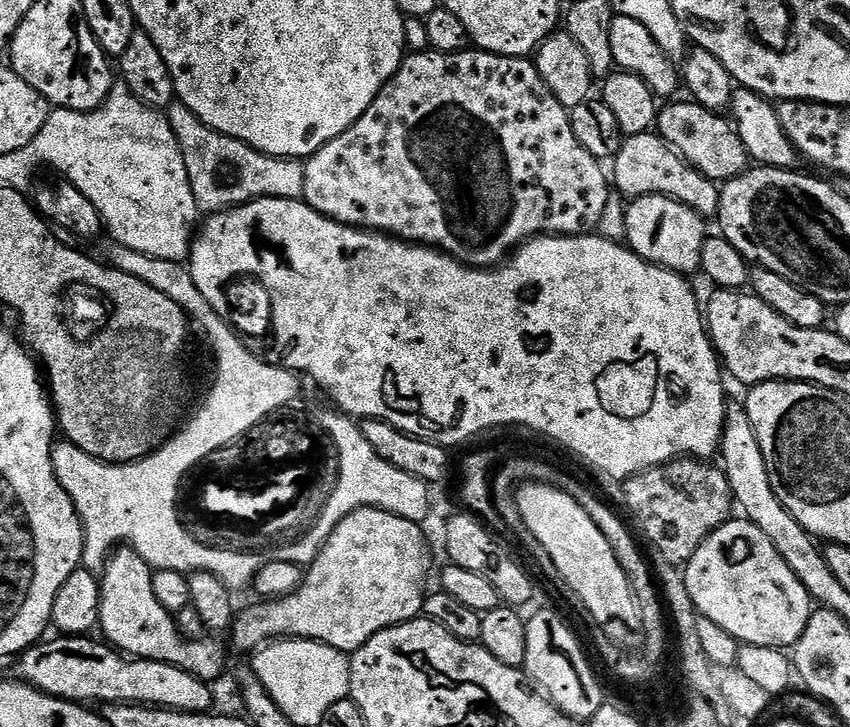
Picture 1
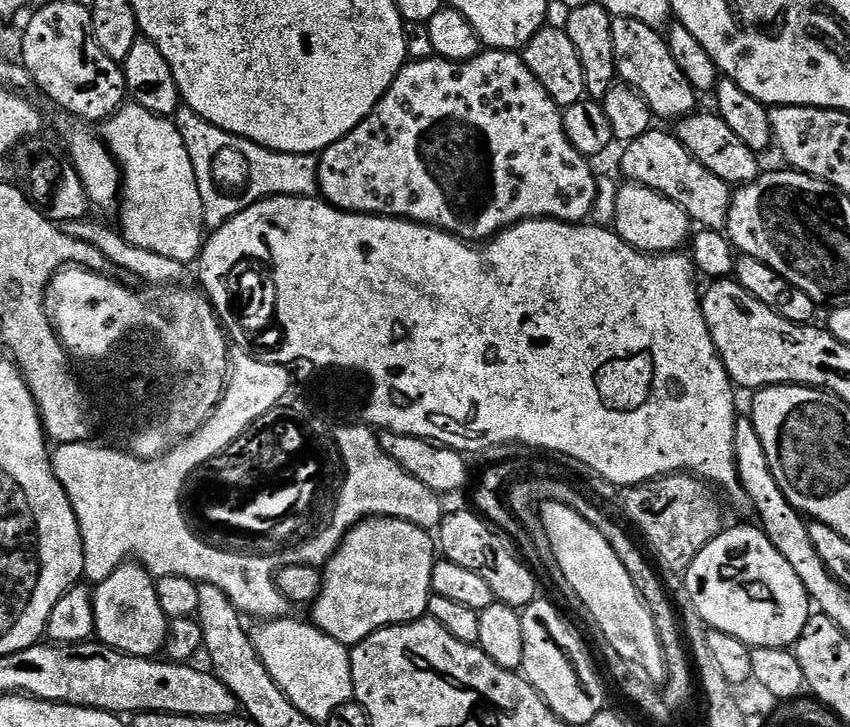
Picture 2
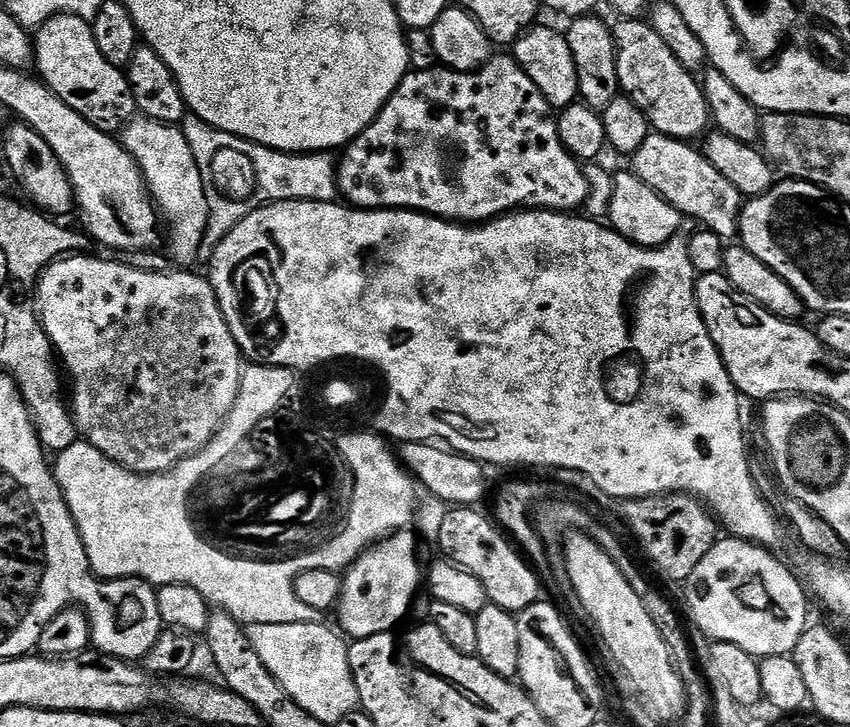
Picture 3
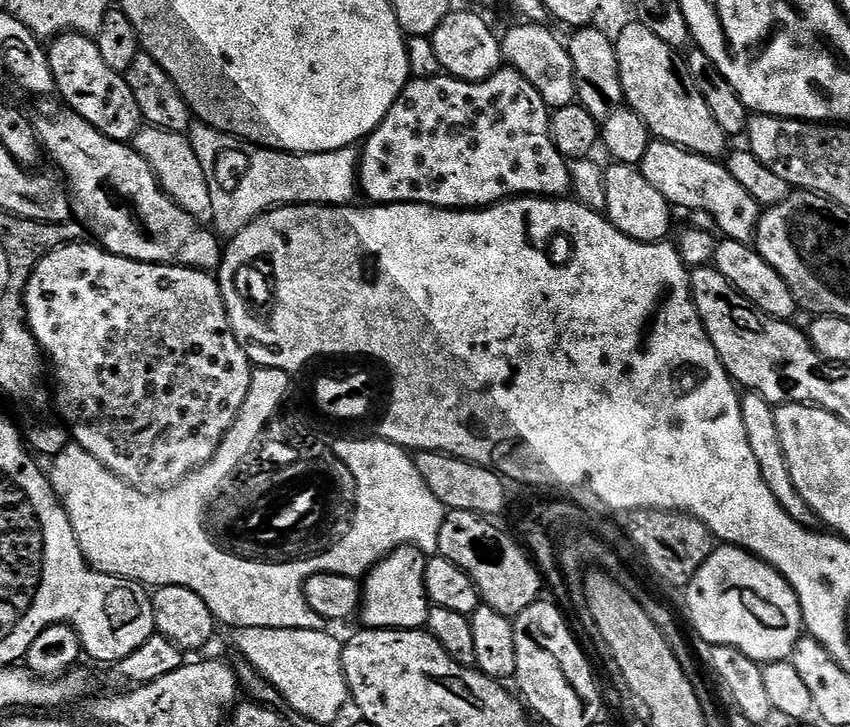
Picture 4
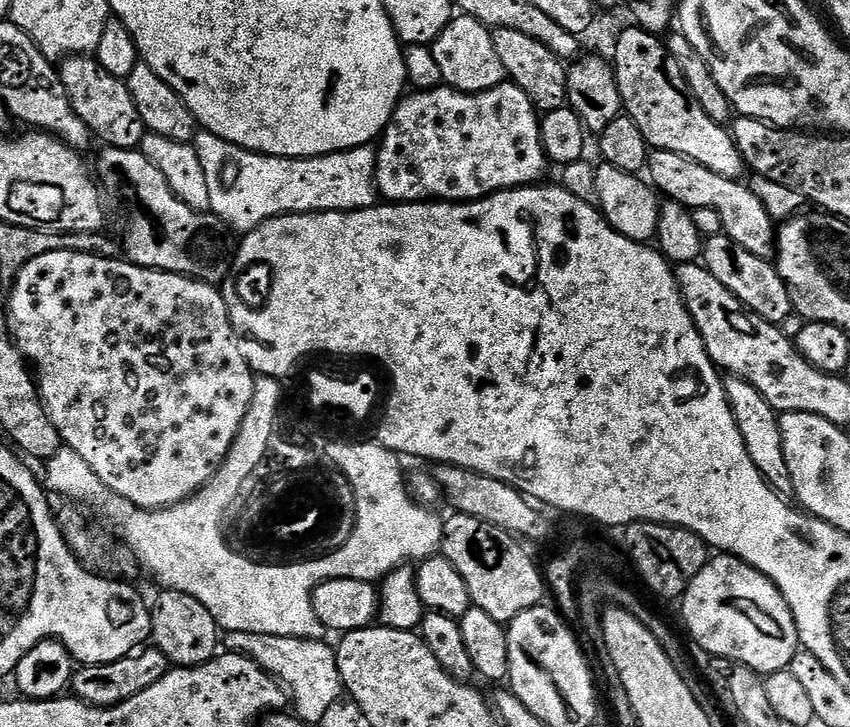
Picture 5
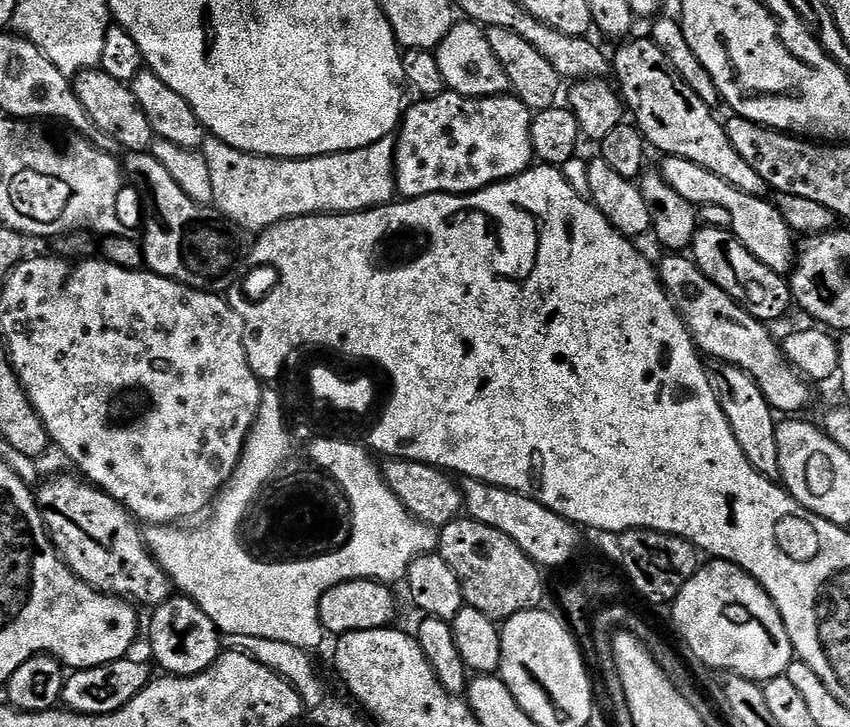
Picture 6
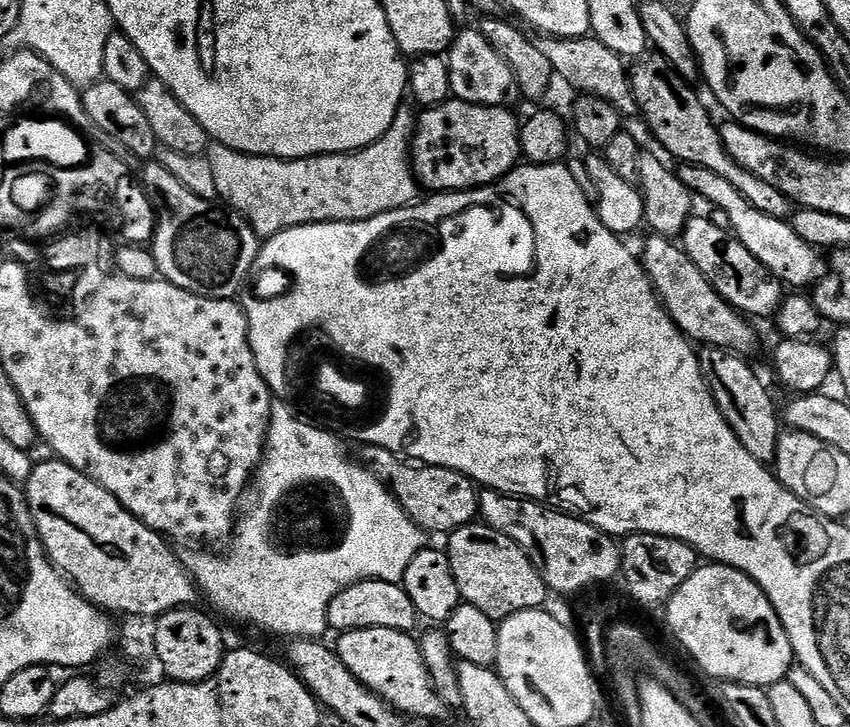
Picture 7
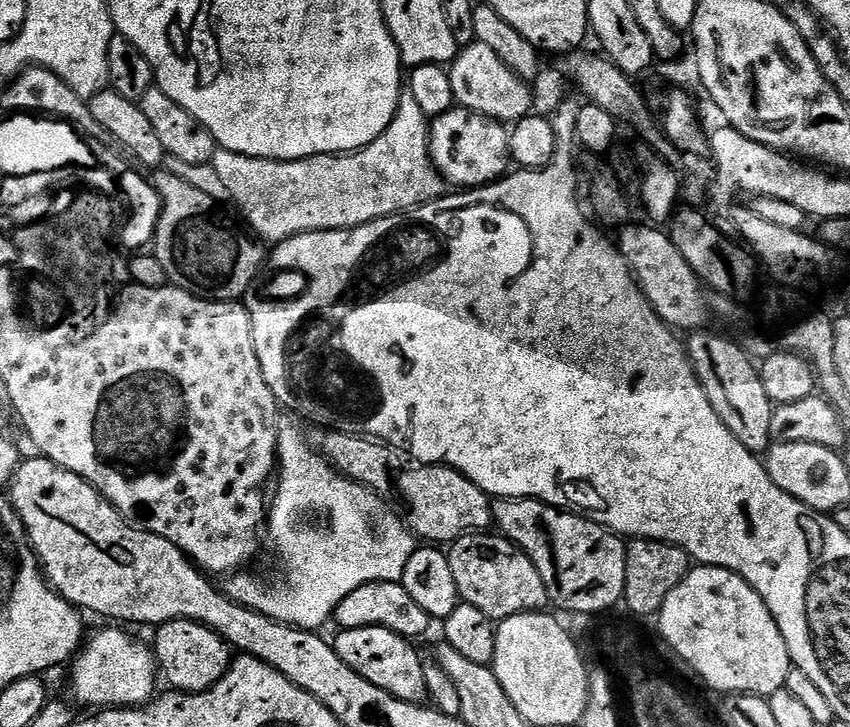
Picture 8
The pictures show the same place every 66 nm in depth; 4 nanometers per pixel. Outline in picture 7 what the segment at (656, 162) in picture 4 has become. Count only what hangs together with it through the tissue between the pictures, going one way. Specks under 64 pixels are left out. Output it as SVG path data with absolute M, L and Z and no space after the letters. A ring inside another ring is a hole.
M684 166L681 169L678 172L680 181L687 188L691 188L699 199L701 196L702 199L709 200L712 208L721 208L725 211L726 218L729 219L728 227L740 239L742 246L746 246L746 250L750 250L750 254L754 254L754 258L758 258L762 266L766 266L774 273L781 284L792 290L804 290L804 287L815 278L816 271L820 268L820 260L816 257L819 256L817 249L802 242L802 238L794 234L788 220L779 220L770 214L762 214L762 210L750 206L750 202L746 202L746 198L742 198L742 194L738 194L738 190L734 190L734 186L726 182L726 178L714 174L714 170L695 166Z

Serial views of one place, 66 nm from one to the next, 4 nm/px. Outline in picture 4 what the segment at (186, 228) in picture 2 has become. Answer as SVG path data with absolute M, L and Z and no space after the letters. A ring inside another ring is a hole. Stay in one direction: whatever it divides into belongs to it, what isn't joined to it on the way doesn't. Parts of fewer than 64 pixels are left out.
M144 126L130 143L138 154L142 154L142 158L146 158L146 162L150 162L165 194L175 204L186 210L186 214L193 216L195 220L204 222L211 217L210 186L206 186L206 174L202 174L198 154L194 154L185 133Z

